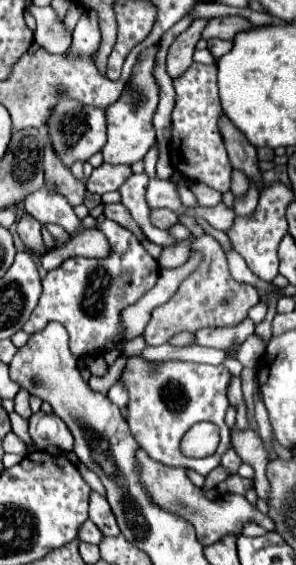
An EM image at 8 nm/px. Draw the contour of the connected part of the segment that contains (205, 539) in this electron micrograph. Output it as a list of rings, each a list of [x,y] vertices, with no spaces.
[[[142,448],[136,454],[136,462],[138,462],[138,470],[140,470],[140,482],[144,484],[146,494],[152,498],[152,502],[156,502],[156,506],[160,506],[162,510],[168,510],[168,512],[178,514],[184,520],[188,520],[194,526],[196,538],[202,546],[214,544],[214,542],[218,542],[218,538],[224,538],[228,534],[240,536],[242,526],[248,524],[248,522],[256,522],[260,526],[264,526],[266,530],[272,530],[272,526],[274,526],[268,516],[264,516],[256,506],[252,506],[246,500],[246,496],[222,494],[216,500],[208,500],[204,496],[204,492],[188,480],[184,468],[164,466],[162,462],[156,462],[156,460],[148,458],[148,454]]]

